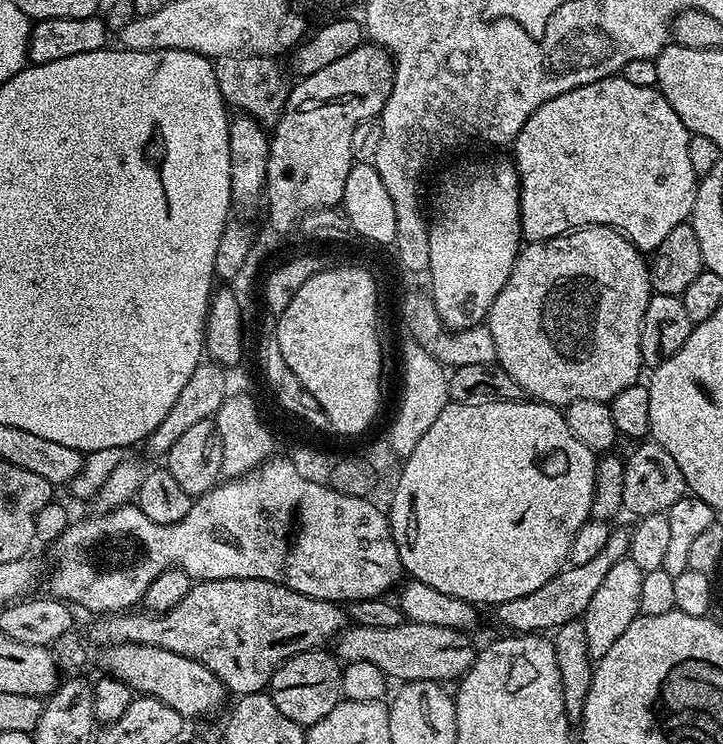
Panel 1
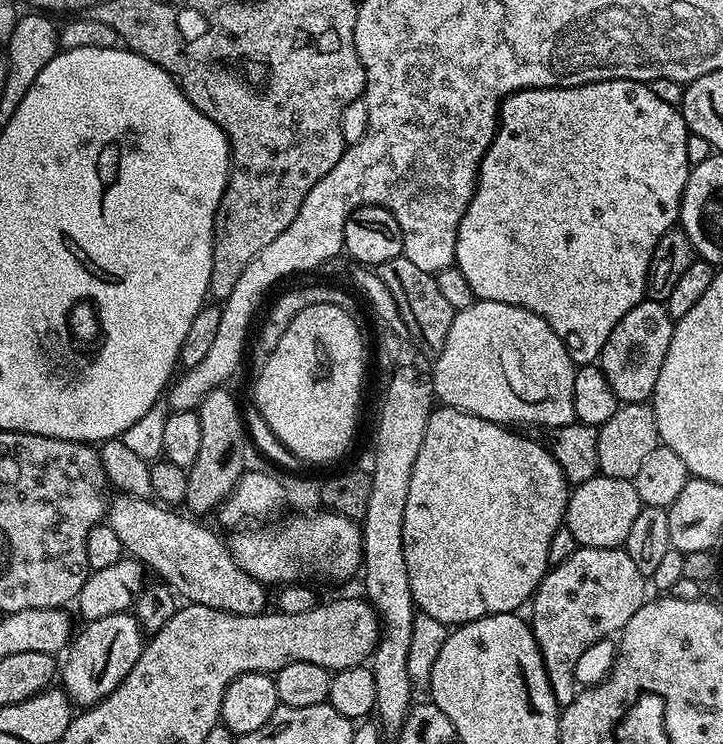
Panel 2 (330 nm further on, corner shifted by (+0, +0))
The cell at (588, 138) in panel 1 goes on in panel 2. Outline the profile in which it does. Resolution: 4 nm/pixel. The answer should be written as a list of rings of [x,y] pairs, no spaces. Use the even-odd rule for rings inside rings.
[[[603,80],[593,84],[579,84],[573,88],[527,88],[507,96],[505,100],[500,102],[500,122],[496,125],[496,133],[486,150],[486,154],[480,160],[480,169],[476,175],[476,189],[470,198],[470,206],[466,206],[466,214],[462,214],[462,222],[458,226],[458,234],[456,235],[456,263],[454,267],[462,274],[462,278],[466,278],[473,297],[476,300],[506,302],[519,308],[530,309],[550,325],[554,334],[558,334],[558,338],[562,338],[562,342],[568,347],[570,358],[576,365],[597,363],[600,358],[600,351],[606,346],[606,338],[610,338],[614,326],[618,326],[618,322],[622,318],[626,318],[626,314],[630,310],[634,310],[634,306],[645,299],[648,286],[648,267],[650,266],[650,258],[654,254],[654,246],[658,246],[658,238],[662,238],[662,234],[666,234],[672,228],[677,227],[680,218],[680,199],[684,197],[684,187],[690,171],[690,165],[686,158],[686,142],[689,135],[688,123],[685,122],[684,114],[679,107],[660,101],[654,94],[654,90],[647,83],[639,80]]]

